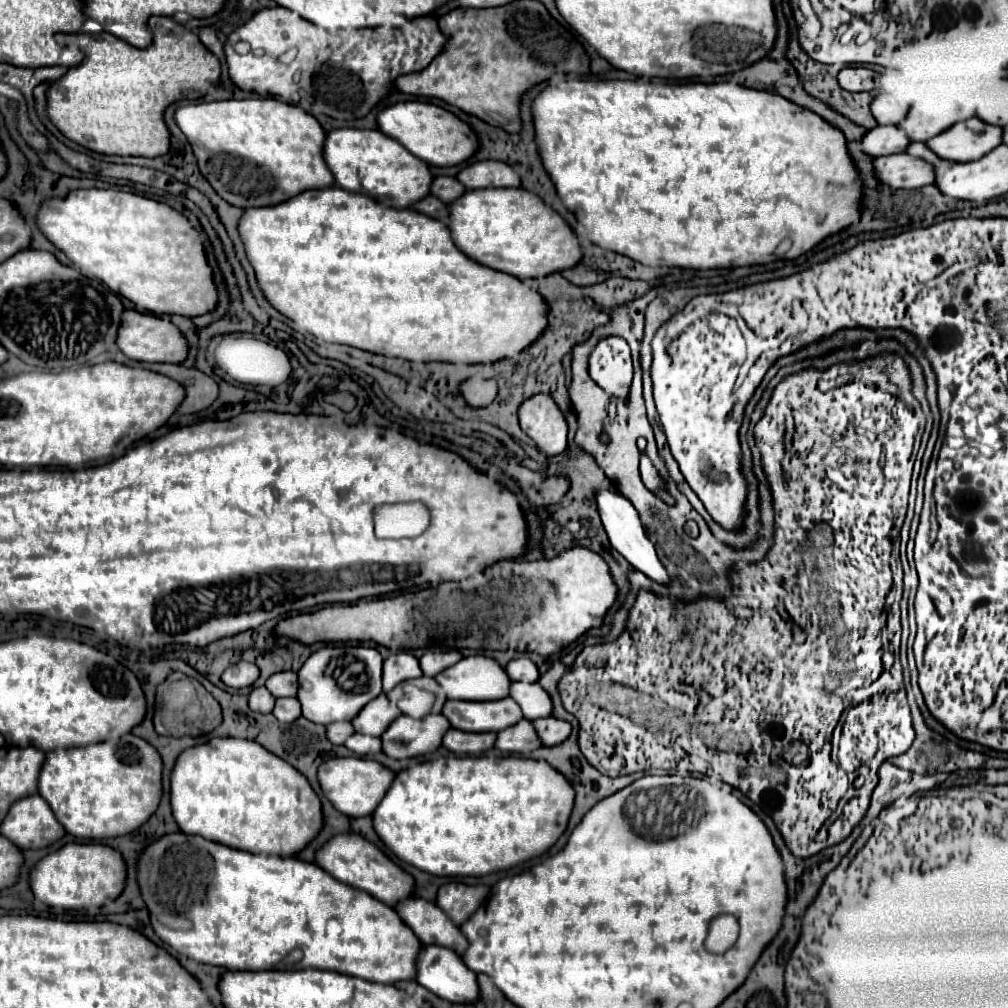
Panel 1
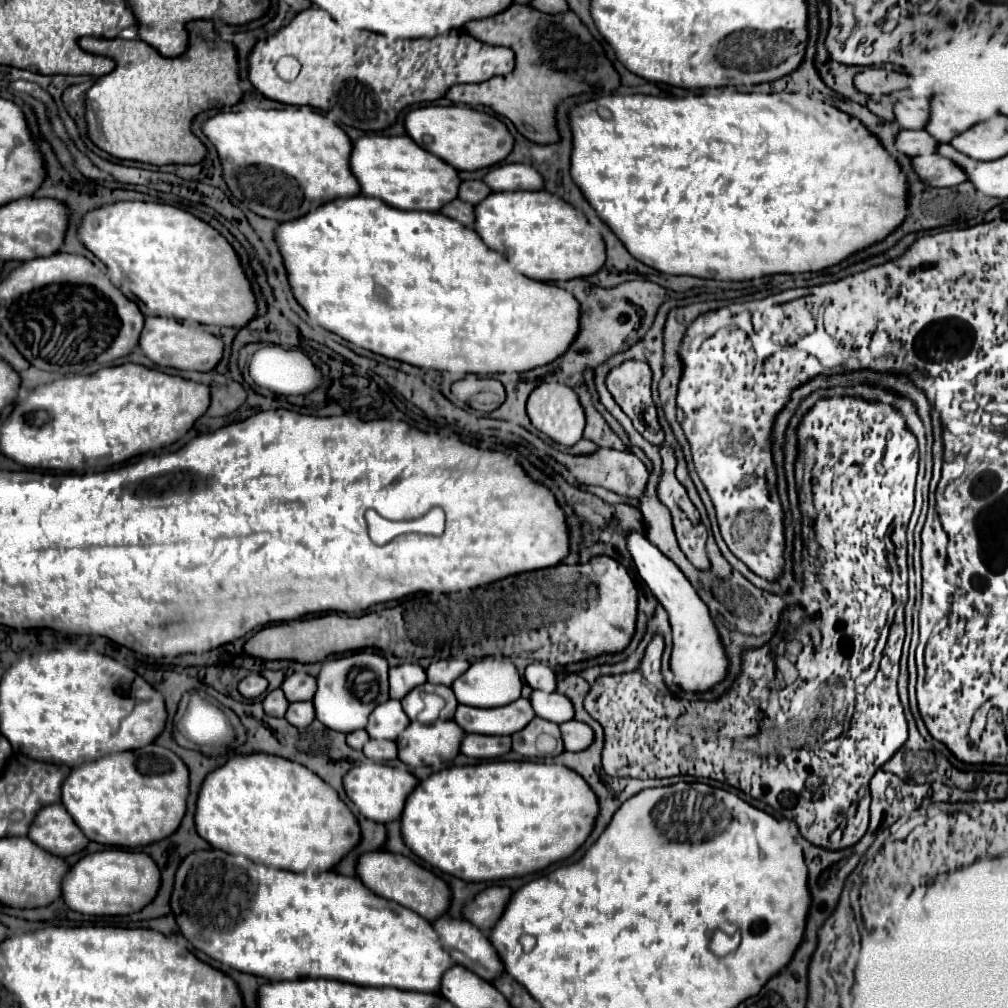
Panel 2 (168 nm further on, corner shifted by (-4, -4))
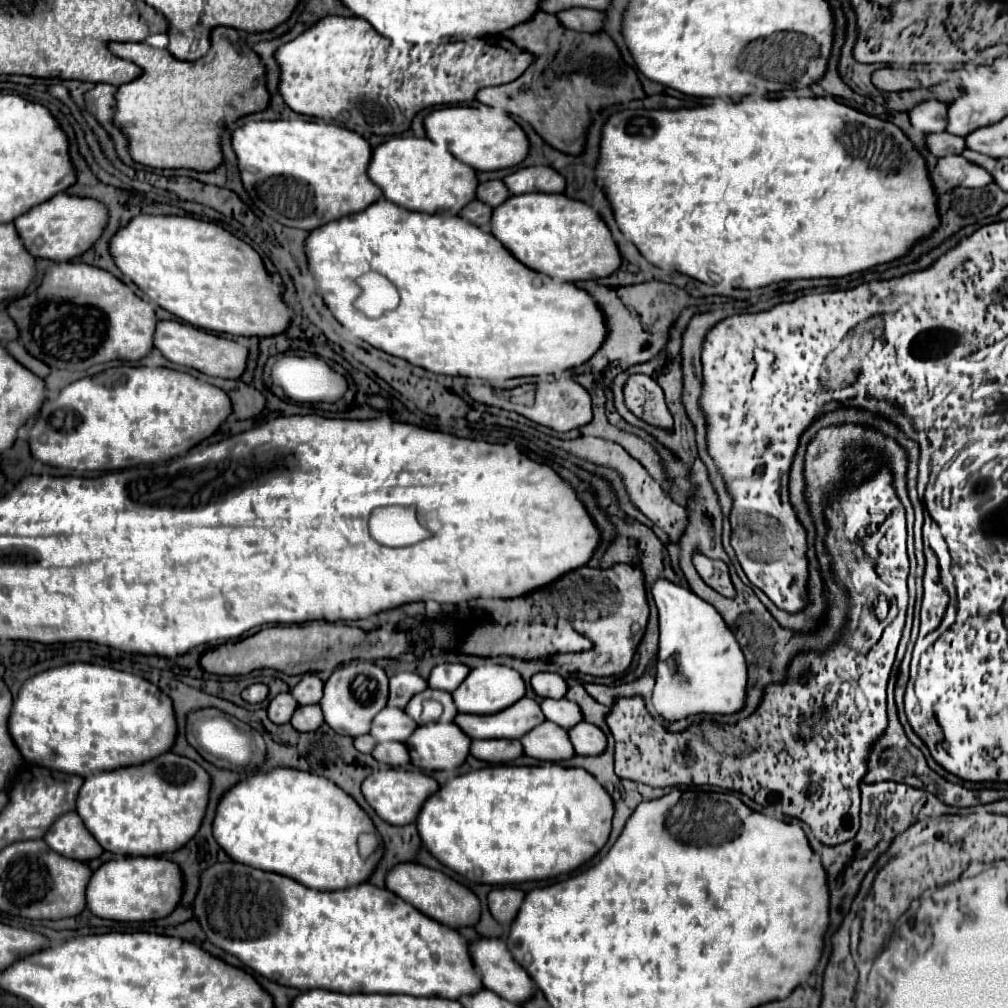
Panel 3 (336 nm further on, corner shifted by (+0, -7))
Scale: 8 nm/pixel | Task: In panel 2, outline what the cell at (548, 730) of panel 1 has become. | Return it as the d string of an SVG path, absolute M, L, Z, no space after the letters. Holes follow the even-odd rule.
M570 720L570 722L564 722L560 726L562 730L562 740L564 740L564 746L566 750L570 752L582 752L586 750L592 740L594 740L594 730L584 724L584 722L578 722L578 720Z

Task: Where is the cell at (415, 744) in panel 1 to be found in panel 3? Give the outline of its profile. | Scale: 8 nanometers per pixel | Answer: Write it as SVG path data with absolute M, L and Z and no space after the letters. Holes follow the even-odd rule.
M426 723L416 727L406 745L414 769L422 773L454 771L468 757L470 737L456 723Z

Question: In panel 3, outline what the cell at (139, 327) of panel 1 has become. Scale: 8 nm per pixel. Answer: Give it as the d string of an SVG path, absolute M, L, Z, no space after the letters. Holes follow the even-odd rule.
M158 321L154 333L154 349L158 349L168 361L176 365L192 367L204 375L222 377L222 379L238 379L246 367L246 357L248 357L248 349L244 345L232 339L206 333L202 329L196 329L180 321Z

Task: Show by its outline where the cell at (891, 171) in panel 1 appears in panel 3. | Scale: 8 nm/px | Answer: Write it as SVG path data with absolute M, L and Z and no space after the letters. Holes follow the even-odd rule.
M946 155L940 157L936 163L936 171L940 173L942 181L948 187L986 187L992 183L990 173L986 173L982 167L976 167L974 163L966 161L960 155Z

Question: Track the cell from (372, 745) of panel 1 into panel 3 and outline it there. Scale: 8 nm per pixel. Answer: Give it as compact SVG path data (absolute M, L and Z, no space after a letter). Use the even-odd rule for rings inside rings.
M380 743L374 747L372 755L374 755L374 759L378 759L380 763L390 765L390 767L396 767L396 765L406 767L410 763L406 743Z

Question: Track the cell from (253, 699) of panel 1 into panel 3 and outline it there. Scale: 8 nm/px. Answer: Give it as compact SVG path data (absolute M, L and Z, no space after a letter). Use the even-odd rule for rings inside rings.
M280 693L280 695L276 695L276 697L270 701L270 705L266 707L268 719L270 719L272 723L278 723L278 725L288 723L290 717L292 717L292 713L296 711L296 707L298 707L298 703L294 701L294 697L292 697L290 693Z

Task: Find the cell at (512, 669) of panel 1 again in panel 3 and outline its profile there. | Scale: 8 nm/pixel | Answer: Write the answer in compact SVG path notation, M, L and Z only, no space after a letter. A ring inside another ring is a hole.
M536 673L530 679L530 685L536 695L540 697L552 697L552 699L562 699L566 693L566 683L558 673Z

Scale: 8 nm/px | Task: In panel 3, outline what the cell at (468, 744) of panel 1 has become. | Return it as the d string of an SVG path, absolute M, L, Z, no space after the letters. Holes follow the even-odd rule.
M474 739L470 745L470 755L486 763L508 763L522 755L522 745L518 739Z

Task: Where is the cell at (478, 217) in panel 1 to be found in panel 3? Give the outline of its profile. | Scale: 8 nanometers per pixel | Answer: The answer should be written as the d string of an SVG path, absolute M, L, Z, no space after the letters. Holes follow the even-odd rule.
M524 193L524 195L512 195L502 203L502 207L494 209L494 215L490 219L490 231L492 235L528 269L548 275L556 281L586 281L586 279L602 279L616 271L620 265L620 253L618 247L600 219L600 215L586 203L568 199L566 195L550 195L550 193Z

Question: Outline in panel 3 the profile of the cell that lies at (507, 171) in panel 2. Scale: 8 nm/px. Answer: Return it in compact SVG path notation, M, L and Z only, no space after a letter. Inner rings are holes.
M524 167L502 179L512 195L520 193L562 193L564 177L550 167Z

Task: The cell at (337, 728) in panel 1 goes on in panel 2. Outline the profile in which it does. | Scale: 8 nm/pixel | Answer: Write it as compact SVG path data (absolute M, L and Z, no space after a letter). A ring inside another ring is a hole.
M358 730L358 732L350 732L350 734L348 734L348 742L350 742L350 746L356 748L356 750L362 750L362 746L364 746L368 740L370 740L370 736L368 736L366 730Z

